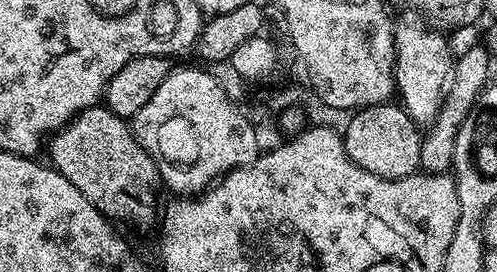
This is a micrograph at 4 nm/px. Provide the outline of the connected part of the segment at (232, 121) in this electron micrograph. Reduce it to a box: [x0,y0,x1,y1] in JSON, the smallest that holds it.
[130,67,261,197]

